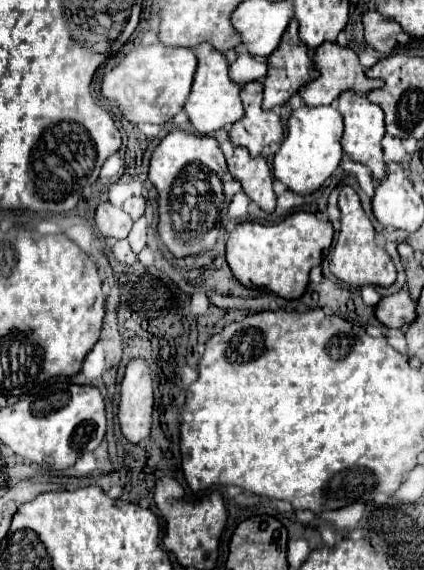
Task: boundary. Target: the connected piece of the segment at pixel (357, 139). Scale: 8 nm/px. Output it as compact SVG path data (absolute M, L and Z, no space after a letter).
M345 91L337 99L337 107L343 113L345 119L345 133L341 139L343 151L359 163L365 163L375 179L381 179L385 175L385 159L383 159L383 149L381 149L381 139L385 135L385 123L383 123L383 111L379 105L373 105L365 95L355 93L355 91Z

